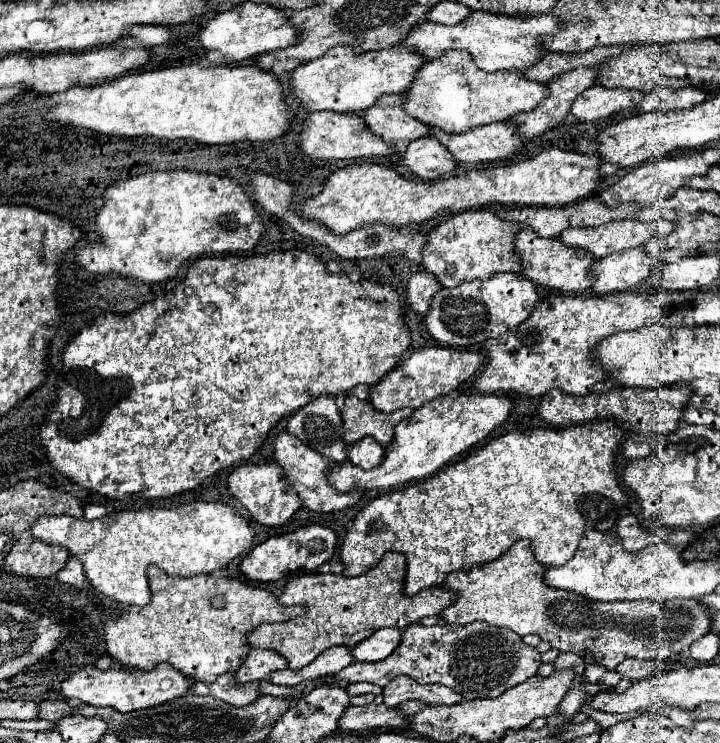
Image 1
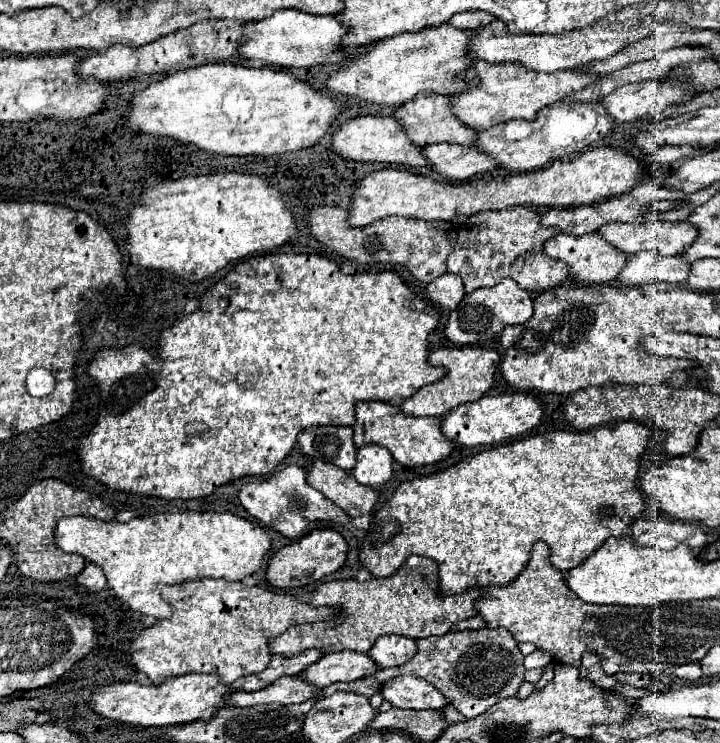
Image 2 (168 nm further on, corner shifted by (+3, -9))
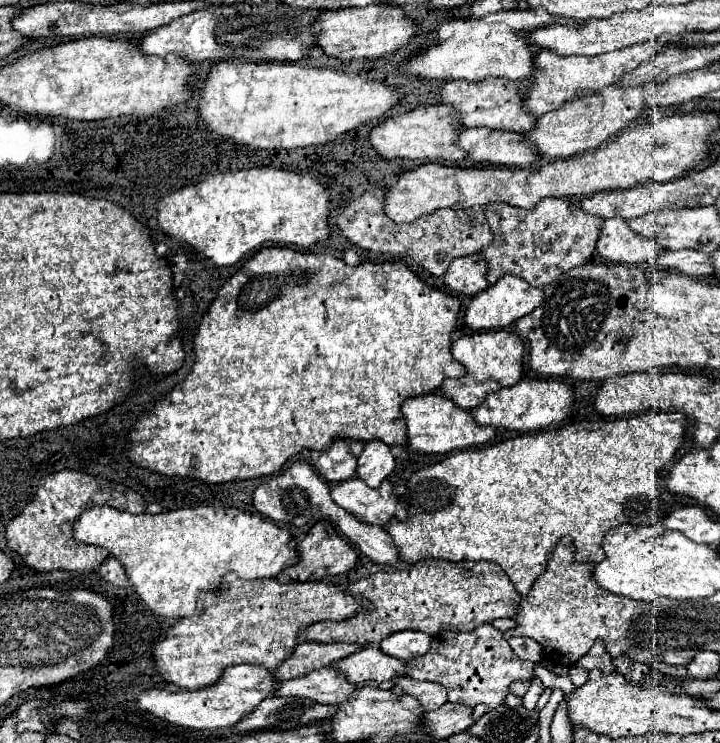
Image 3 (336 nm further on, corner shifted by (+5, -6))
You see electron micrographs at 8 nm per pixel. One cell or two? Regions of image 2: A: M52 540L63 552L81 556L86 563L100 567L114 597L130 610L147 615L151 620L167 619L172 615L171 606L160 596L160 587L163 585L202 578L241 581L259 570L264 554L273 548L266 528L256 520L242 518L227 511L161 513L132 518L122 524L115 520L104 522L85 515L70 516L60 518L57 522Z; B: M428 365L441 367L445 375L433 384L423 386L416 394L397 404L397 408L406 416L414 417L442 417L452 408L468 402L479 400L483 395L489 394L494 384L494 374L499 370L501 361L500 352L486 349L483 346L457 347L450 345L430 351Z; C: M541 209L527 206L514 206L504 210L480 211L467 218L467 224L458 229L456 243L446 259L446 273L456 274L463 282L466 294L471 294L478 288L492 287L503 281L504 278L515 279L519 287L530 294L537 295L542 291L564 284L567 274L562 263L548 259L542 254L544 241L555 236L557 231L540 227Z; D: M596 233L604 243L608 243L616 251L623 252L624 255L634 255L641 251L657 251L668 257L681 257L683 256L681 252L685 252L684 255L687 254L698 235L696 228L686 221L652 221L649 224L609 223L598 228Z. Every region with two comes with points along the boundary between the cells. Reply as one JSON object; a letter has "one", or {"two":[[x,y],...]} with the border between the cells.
{"A":"one","B":"one","C":"one","D":"one"}

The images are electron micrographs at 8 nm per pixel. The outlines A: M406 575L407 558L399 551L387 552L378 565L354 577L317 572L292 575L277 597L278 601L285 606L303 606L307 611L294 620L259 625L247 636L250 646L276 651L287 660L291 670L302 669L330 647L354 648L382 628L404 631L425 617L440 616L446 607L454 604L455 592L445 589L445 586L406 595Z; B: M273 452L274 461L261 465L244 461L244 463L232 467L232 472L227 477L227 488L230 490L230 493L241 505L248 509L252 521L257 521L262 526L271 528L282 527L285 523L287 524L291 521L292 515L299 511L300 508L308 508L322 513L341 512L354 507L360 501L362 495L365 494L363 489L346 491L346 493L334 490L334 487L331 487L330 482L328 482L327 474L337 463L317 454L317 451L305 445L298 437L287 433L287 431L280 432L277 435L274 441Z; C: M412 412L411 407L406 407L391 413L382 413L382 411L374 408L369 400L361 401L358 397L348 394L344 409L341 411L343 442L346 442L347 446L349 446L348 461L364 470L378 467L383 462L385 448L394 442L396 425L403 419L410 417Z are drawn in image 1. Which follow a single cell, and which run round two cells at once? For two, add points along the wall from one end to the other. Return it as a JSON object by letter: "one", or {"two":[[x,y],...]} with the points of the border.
{"A":"one","B":{"two":[[273,461],[282,470],[286,482],[294,489],[303,507]]},"C":{"two":[[349,446],[363,436],[369,435],[373,436],[385,447]]}}

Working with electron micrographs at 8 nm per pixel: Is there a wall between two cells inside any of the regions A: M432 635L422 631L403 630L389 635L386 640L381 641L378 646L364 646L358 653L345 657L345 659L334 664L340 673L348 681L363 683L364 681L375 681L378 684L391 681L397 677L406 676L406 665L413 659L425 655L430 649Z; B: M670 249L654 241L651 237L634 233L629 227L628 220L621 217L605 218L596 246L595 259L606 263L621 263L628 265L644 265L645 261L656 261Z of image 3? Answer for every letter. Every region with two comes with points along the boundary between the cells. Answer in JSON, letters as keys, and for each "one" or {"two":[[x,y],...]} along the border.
{"A":{"two":[[377,647],[387,654],[407,662]]},"B":"one"}

